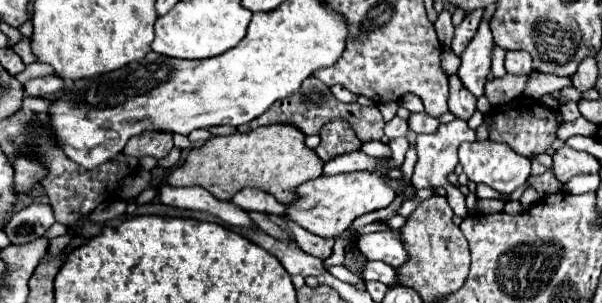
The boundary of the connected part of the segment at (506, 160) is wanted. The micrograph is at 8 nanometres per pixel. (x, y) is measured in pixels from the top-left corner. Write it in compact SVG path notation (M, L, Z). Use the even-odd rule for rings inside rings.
M492 140L464 142L458 148L458 160L460 160L468 180L472 180L476 184L488 184L490 188L494 188L502 194L512 194L516 188L524 186L530 176L530 160L516 154L512 148L508 148L508 144L502 144L502 142L492 142Z

